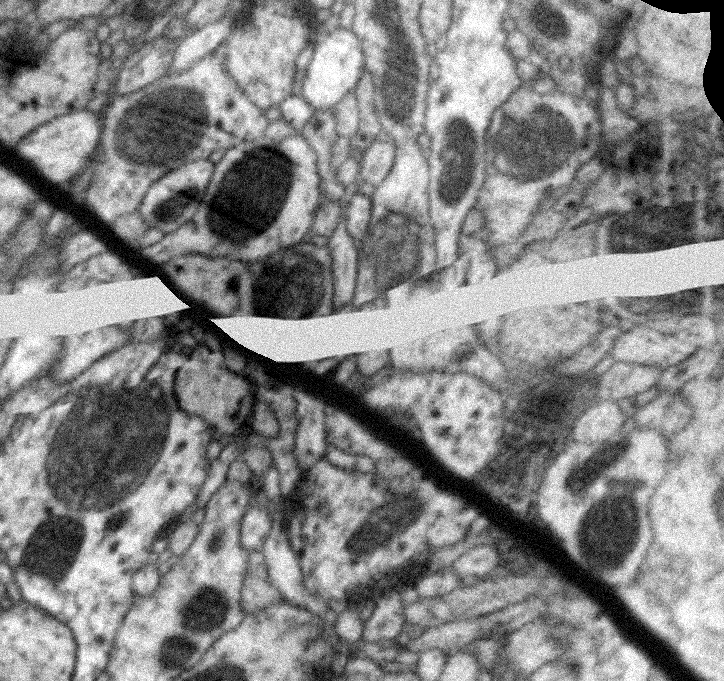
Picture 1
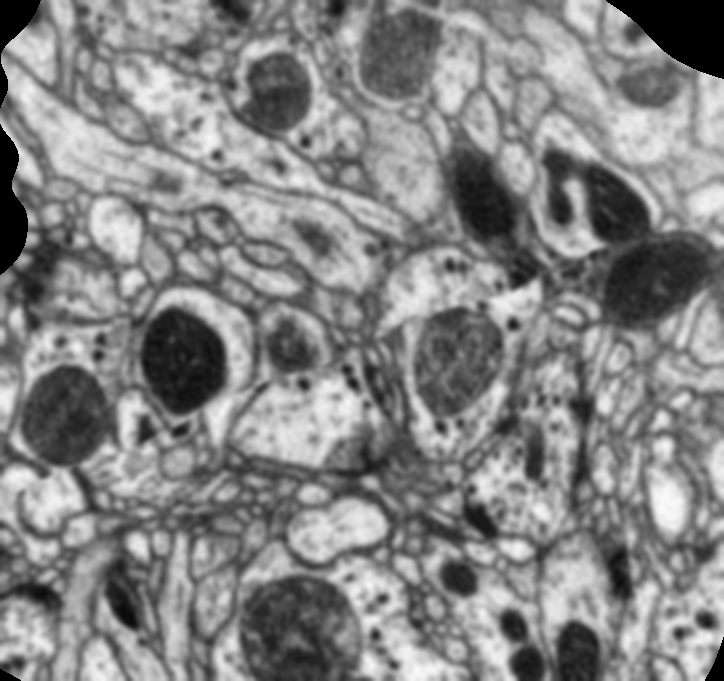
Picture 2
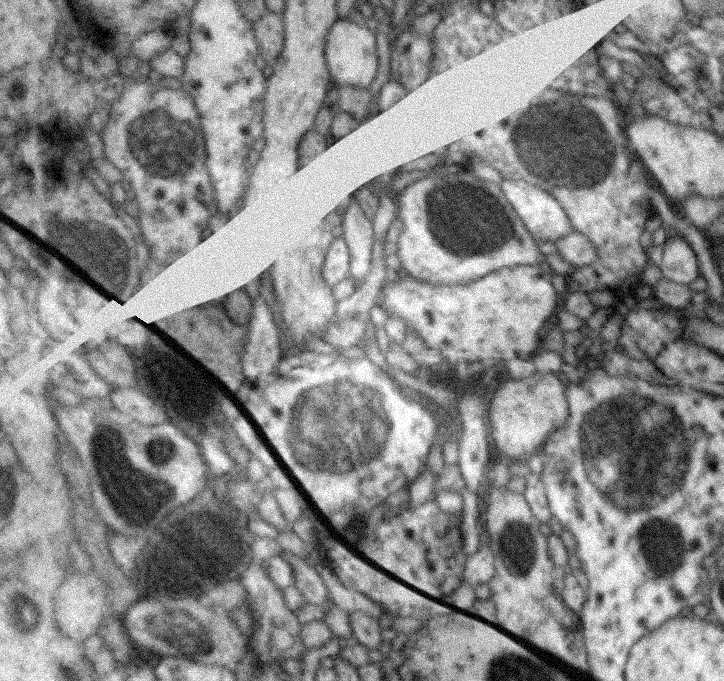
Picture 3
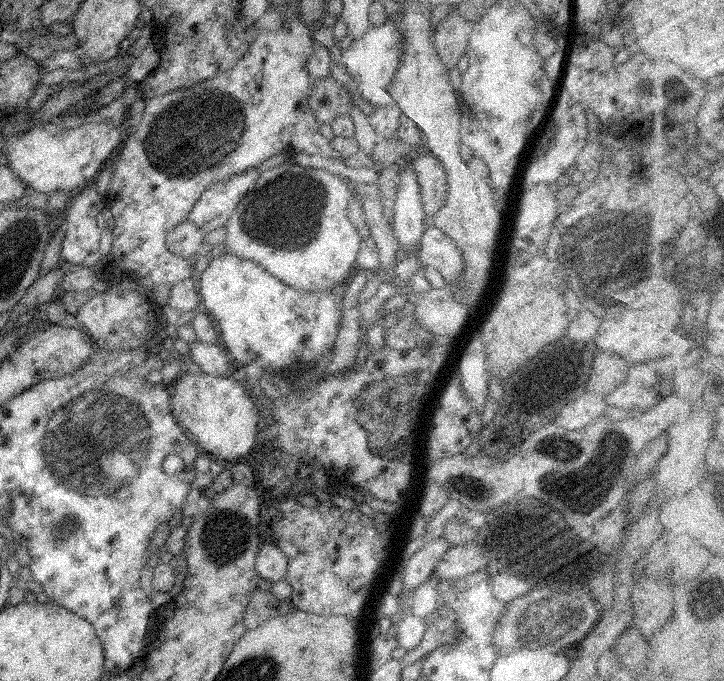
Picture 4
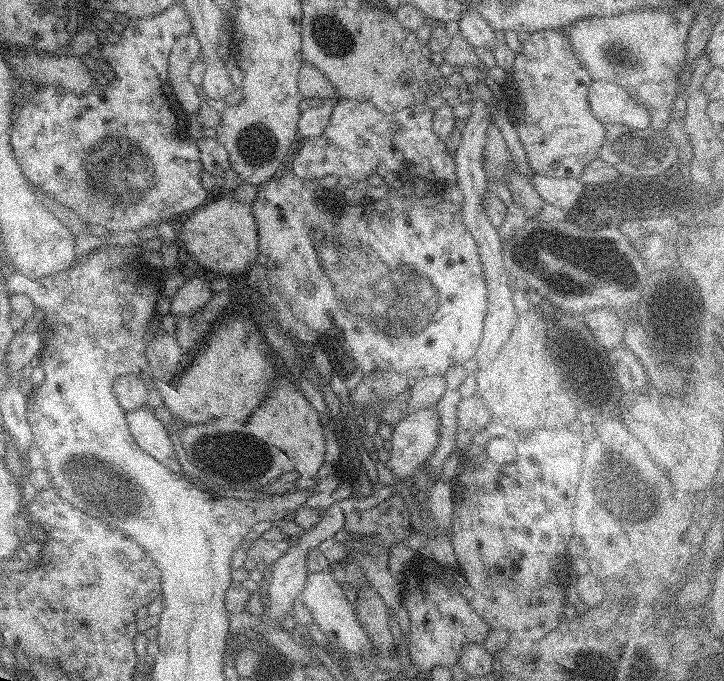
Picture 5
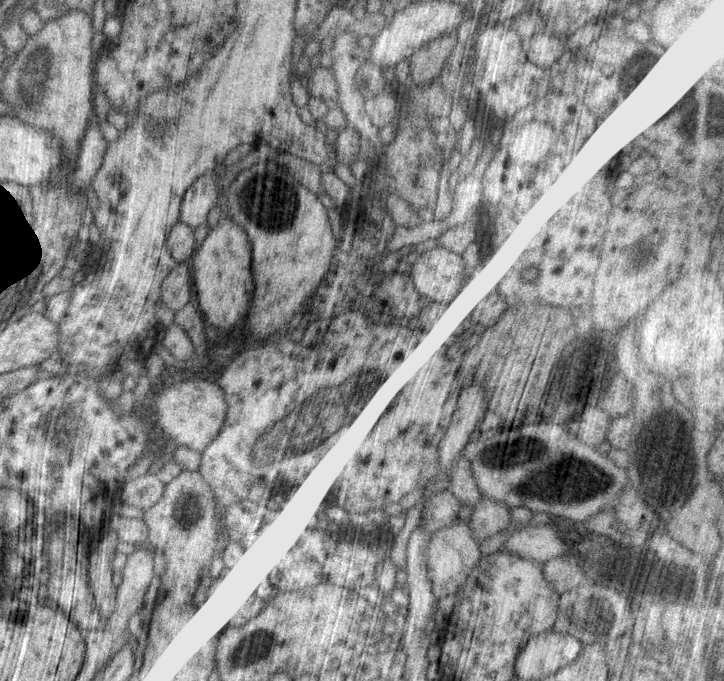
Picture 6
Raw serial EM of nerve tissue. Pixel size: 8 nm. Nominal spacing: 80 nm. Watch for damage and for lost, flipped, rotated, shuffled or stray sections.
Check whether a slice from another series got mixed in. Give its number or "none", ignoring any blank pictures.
none

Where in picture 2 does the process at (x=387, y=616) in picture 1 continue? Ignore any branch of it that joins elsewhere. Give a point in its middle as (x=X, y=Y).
(x=603, y=467)

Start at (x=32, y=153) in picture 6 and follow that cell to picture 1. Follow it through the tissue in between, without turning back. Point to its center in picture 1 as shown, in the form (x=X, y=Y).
(x=57, y=152)

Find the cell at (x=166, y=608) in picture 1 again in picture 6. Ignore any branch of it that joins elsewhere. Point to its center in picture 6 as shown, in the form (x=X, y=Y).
(x=183, y=526)

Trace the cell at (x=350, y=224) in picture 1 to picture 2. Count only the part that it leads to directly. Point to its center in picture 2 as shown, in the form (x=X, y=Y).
(x=266, y=254)

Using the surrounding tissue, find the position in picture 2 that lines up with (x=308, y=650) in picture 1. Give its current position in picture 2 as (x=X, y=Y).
(x=592, y=564)

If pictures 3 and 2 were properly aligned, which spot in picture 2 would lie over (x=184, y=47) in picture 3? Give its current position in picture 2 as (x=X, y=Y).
(x=187, y=68)

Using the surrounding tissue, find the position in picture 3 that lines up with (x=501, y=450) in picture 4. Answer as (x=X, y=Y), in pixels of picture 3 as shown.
(x=223, y=456)

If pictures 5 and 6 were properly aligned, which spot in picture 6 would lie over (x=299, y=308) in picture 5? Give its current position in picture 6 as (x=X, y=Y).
(x=275, y=376)

